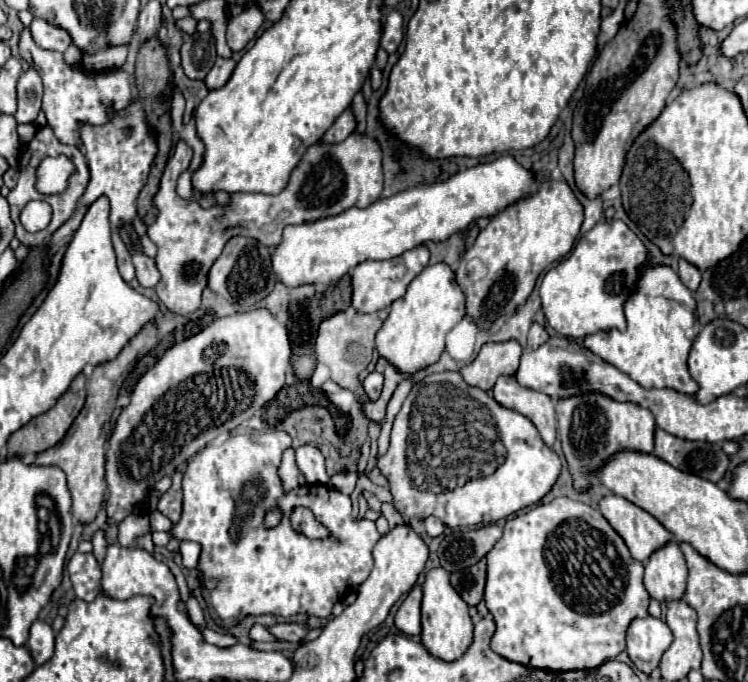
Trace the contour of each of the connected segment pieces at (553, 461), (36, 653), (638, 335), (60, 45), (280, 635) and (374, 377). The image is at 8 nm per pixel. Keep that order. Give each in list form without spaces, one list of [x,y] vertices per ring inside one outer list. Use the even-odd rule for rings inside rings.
[[[445,371],[427,375],[413,385],[393,421],[389,451],[377,459],[377,469],[389,481],[393,505],[409,523],[435,515],[447,527],[473,527],[497,523],[541,501],[557,481],[561,461],[541,441],[535,425],[527,417],[501,407],[487,391],[469,387],[457,371]]]
[[[35,621],[29,631],[27,647],[37,665],[43,665],[45,661],[49,661],[49,657],[53,655],[53,643],[55,643],[55,635],[51,625],[47,625],[45,621]]]
[[[645,265],[637,291],[625,303],[627,331],[599,331],[583,339],[585,349],[593,351],[603,361],[609,361],[645,389],[675,389],[695,395],[699,385],[687,369],[687,355],[697,337],[699,323],[695,317],[693,293],[681,283],[671,267]]]
[[[33,19],[31,25],[29,25],[29,31],[31,31],[33,41],[41,49],[51,49],[51,51],[63,53],[71,45],[71,37],[63,29],[53,27],[43,19]]]
[[[277,623],[277,625],[271,625],[267,627],[271,635],[275,635],[275,639],[279,641],[289,641],[289,643],[297,643],[301,641],[309,629],[301,627],[301,625],[293,625],[293,623]]]
[[[377,371],[369,373],[367,379],[363,381],[363,389],[365,389],[365,393],[367,393],[367,397],[369,397],[371,401],[377,401],[377,399],[379,399],[381,387],[383,387],[383,375],[377,373]]]

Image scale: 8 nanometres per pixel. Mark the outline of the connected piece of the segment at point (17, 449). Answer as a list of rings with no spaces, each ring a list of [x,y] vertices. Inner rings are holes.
[[[79,373],[79,375],[71,381],[69,389],[57,399],[57,403],[55,403],[47,413],[41,413],[41,415],[33,417],[27,425],[23,425],[21,429],[17,429],[17,431],[11,433],[11,437],[9,437],[9,441],[7,441],[9,457],[13,457],[13,455],[21,455],[21,457],[23,457],[25,453],[41,453],[41,451],[53,447],[55,443],[59,443],[59,441],[63,439],[63,435],[67,433],[69,425],[73,423],[73,419],[75,419],[75,417],[79,415],[79,411],[83,409],[83,403],[85,403],[85,375]]]

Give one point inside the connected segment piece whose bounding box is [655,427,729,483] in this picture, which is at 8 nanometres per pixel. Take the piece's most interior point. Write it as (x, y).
(706, 460)

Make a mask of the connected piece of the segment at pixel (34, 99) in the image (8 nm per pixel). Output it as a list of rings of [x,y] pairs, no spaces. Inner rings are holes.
[[[29,67],[19,77],[17,95],[19,95],[19,109],[15,113],[17,123],[33,123],[37,113],[41,111],[41,97],[43,97],[41,77],[33,67]]]

